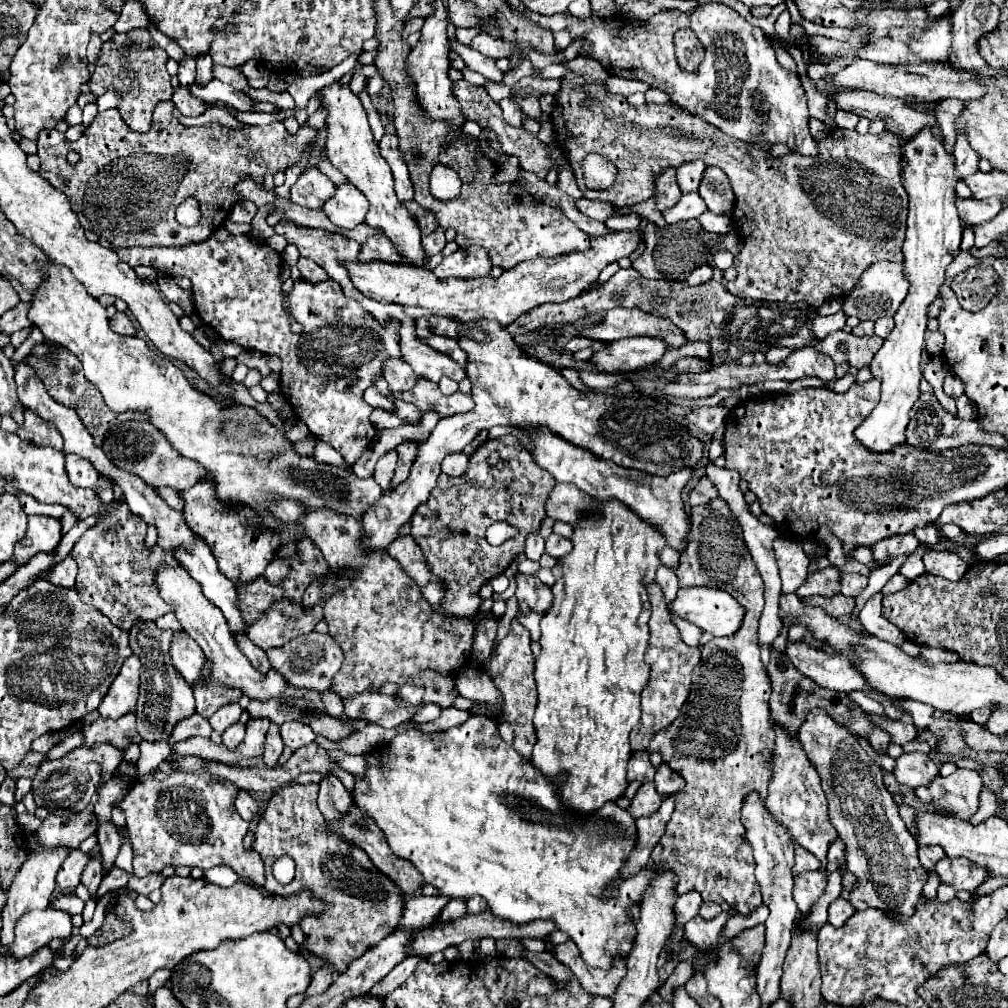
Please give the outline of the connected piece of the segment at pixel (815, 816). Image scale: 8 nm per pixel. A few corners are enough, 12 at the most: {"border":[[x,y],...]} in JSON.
{"border":[[774,725],[766,807],[826,869],[838,835],[802,743]]}

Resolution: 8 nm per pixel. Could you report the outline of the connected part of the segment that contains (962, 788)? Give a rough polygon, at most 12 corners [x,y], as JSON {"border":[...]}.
{"border":[[958,769],[934,777],[932,805],[970,821],[978,811],[982,775]]}

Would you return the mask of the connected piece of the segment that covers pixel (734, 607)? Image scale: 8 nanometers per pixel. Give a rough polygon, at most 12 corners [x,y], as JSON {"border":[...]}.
{"border":[[680,589],[670,611],[714,637],[744,617],[730,593]]}

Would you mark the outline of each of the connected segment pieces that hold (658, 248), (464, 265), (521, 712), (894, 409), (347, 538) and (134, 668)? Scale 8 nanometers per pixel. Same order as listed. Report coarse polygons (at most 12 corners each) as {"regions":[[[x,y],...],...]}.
{"regions":[[[698,219],[644,227],[632,267],[646,279],[686,281],[708,255],[738,255],[738,235]],[[466,247],[442,259],[440,279],[488,275],[492,261],[482,247]],[[516,619],[484,671],[502,707],[474,703],[514,731],[514,749],[536,745],[534,655]],[[932,129],[902,143],[910,291],[872,359],[876,409],[854,431],[906,443],[928,307],[956,257],[956,159]],[[306,513],[330,569],[360,573],[324,619],[346,699],[386,681],[450,707],[472,621],[438,617],[358,519]],[[130,655],[98,711],[118,719],[134,711],[140,661]]]}

